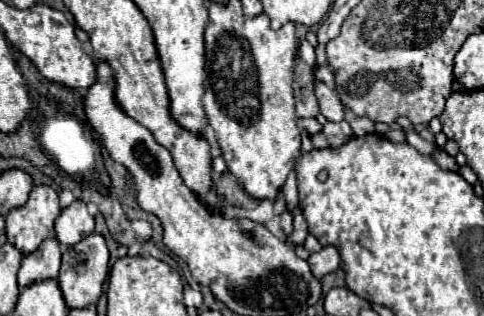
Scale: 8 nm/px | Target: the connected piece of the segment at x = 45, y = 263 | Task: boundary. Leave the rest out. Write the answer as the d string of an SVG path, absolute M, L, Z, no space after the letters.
M47 237L37 251L23 255L19 267L19 287L27 287L27 283L39 279L57 277L61 267L61 243L57 237Z

